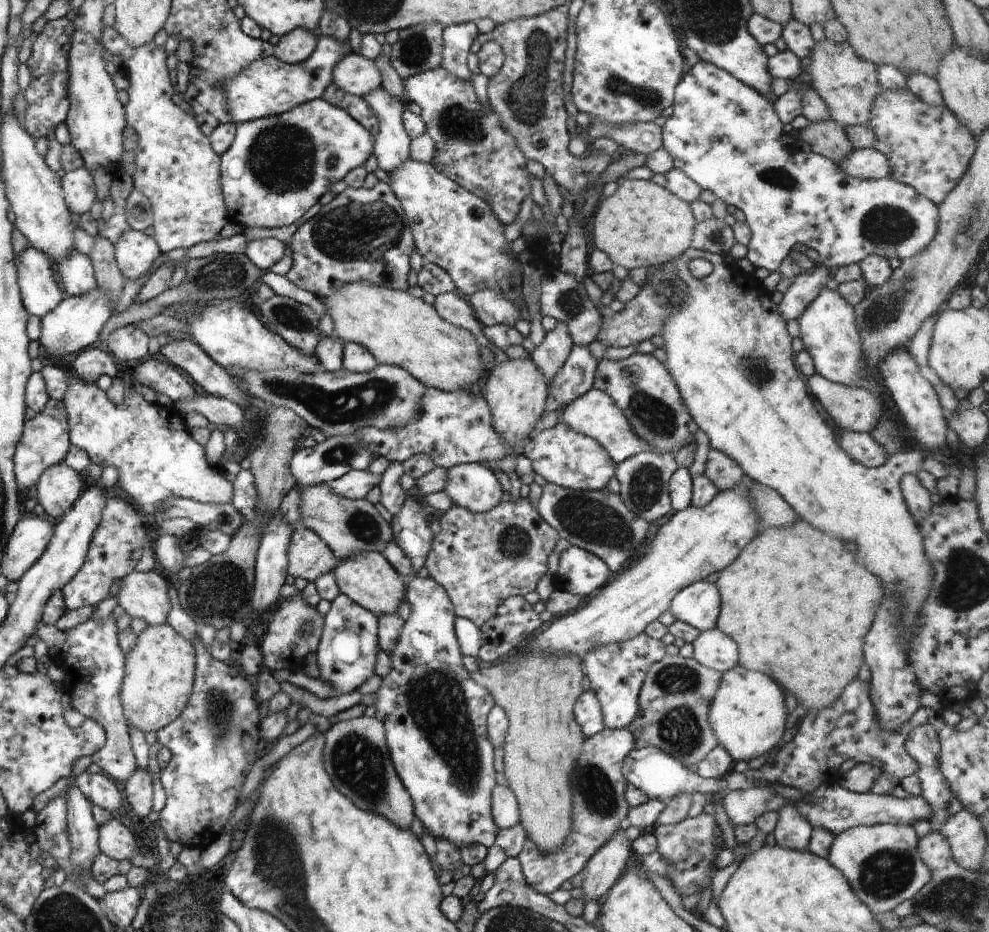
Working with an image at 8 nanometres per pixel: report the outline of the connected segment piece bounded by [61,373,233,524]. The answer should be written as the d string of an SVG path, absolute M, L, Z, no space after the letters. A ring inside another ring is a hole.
M73 373L61 400L66 406L71 424L71 444L84 450L91 462L103 468L114 467L118 471L117 482L130 496L133 504L144 513L145 521L149 524L158 523L155 518L159 516L159 506L170 497L182 497L201 503L230 503L233 497L232 482L226 481L218 470L208 464L204 447L192 439L178 409L174 405L164 407L157 402L149 404L144 399L137 389L128 385L124 391L124 404L118 407L96 383L86 383Z

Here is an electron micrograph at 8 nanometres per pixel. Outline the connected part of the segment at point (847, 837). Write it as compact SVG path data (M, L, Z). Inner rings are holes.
M858 825L834 837L827 859L848 879L854 894L876 914L890 914L904 900L913 899L930 880L931 870L918 854L916 831L912 825Z

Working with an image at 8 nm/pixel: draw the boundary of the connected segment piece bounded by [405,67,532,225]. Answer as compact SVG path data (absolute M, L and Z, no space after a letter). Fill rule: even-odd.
M442 67L412 75L405 80L405 89L406 96L422 109L420 116L435 146L434 158L431 160L434 168L484 199L504 225L512 224L518 216L520 204L530 194L532 175L526 168L527 158L519 149L516 139L501 125L500 117L492 108L483 109L470 81L462 80Z

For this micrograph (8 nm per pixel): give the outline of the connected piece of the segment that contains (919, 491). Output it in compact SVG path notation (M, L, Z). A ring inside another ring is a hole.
M911 473L904 474L900 480L900 490L913 520L924 520L932 510L933 502L930 499L929 491Z

